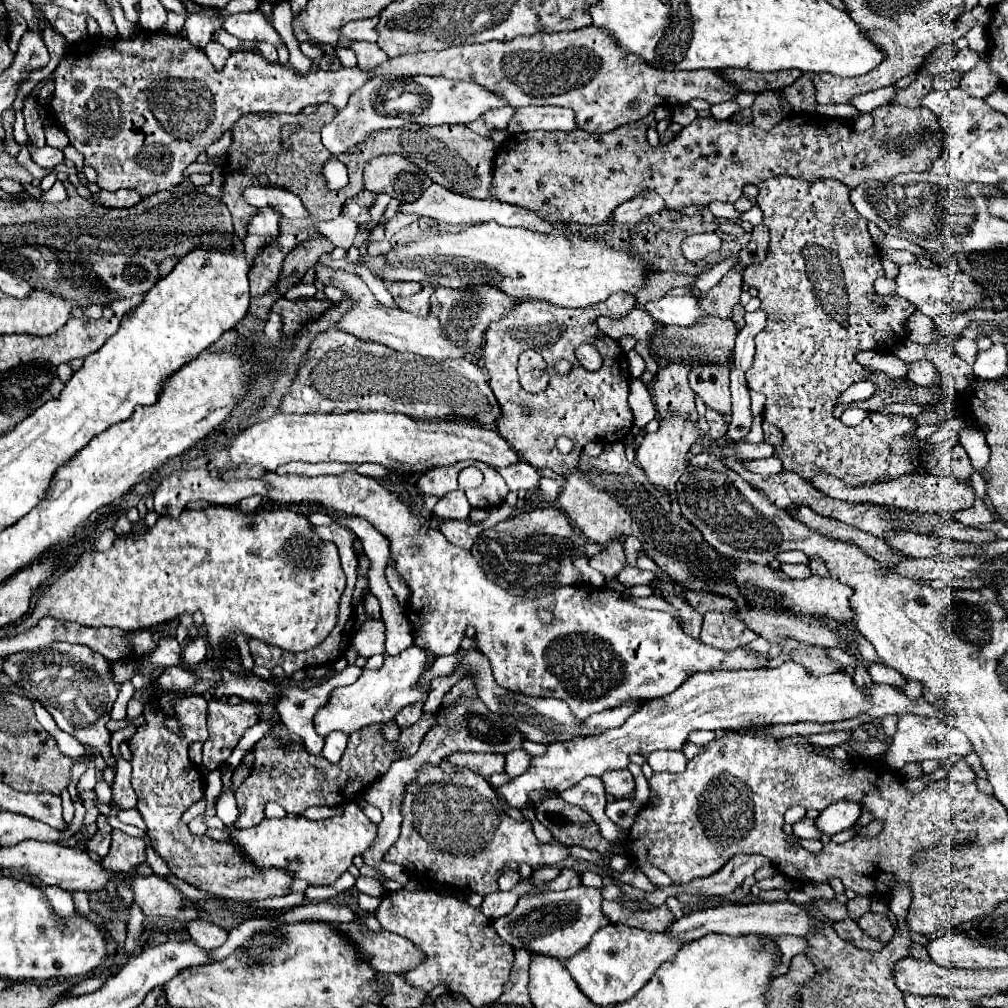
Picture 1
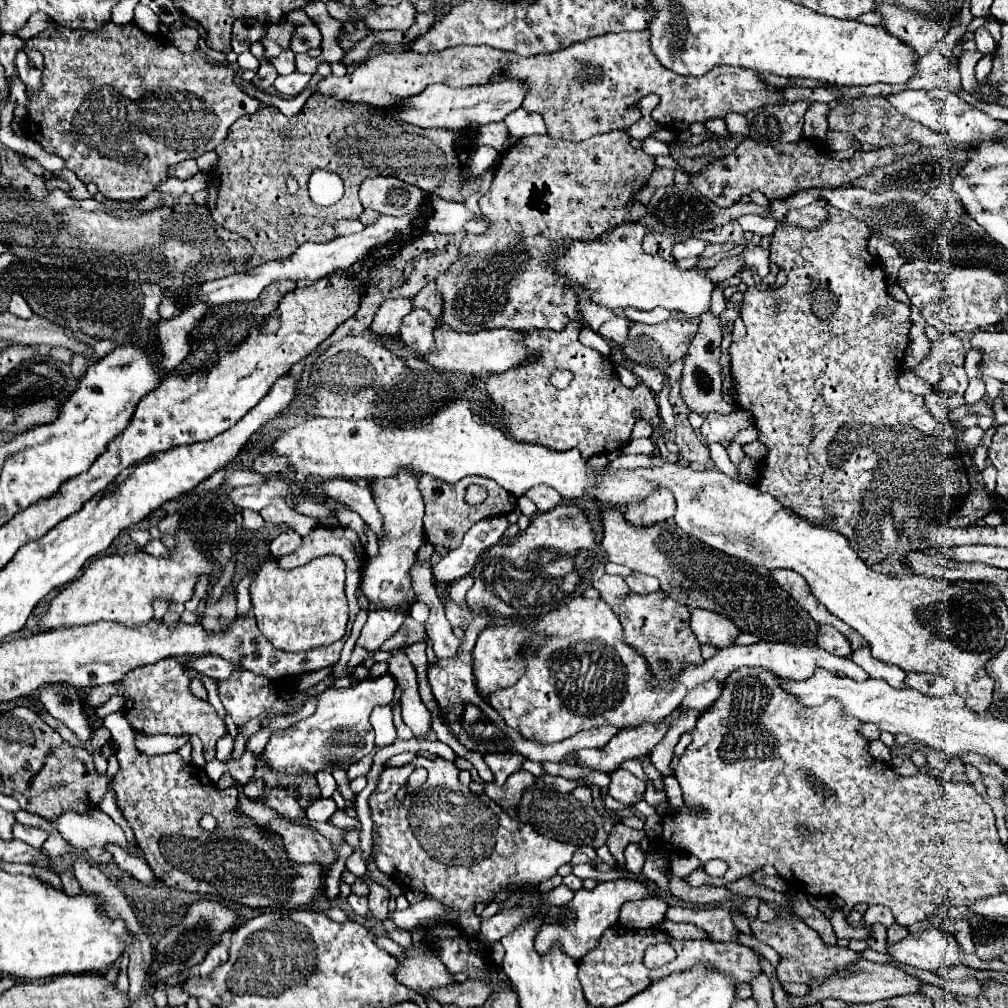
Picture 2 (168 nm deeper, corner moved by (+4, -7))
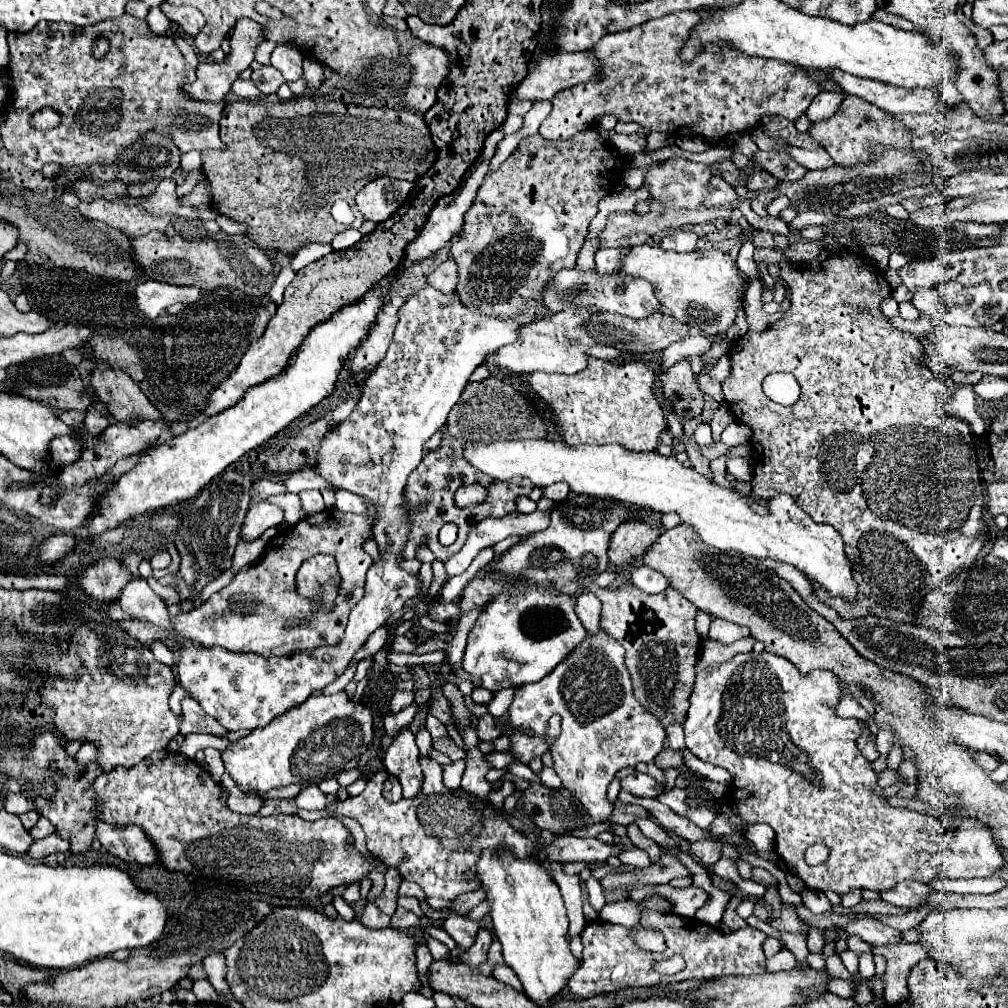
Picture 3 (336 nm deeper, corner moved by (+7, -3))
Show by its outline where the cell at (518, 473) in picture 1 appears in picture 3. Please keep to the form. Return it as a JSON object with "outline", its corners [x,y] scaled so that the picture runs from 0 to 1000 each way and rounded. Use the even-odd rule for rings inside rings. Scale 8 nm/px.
{"outline":[[[554,477],[554,479],[548,479],[548,481],[540,483],[538,489],[540,489],[540,493],[546,493],[550,497],[558,497],[565,491],[565,485],[563,485],[563,481],[560,481],[560,477]]]}

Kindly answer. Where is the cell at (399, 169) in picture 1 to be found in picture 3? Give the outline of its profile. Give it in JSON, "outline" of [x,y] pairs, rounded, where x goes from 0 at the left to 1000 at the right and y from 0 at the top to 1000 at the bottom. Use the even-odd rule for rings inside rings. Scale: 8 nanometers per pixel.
{"outline":[[[375,176],[373,180],[357,188],[357,191],[353,193],[353,205],[361,213],[361,217],[379,221],[403,199],[407,188],[407,180]]]}

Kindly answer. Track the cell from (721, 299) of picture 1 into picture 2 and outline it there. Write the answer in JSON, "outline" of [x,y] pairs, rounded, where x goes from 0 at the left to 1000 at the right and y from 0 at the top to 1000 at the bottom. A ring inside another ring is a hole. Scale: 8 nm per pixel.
{"outline":[[[707,309],[697,311],[693,318],[693,328],[688,334],[684,342],[684,350],[680,354],[680,364],[678,364],[678,374],[676,374],[676,394],[682,400],[682,404],[693,412],[701,410],[725,410],[727,404],[721,402],[715,394],[715,318]]]}

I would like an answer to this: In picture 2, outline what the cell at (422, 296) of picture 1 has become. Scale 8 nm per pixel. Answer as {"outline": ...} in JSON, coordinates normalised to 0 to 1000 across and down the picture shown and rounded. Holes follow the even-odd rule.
{"outline":[[[428,279],[424,285],[420,285],[412,295],[410,295],[410,303],[416,307],[424,307],[428,311],[428,314],[436,314],[438,313],[438,295],[432,287],[432,281]]]}

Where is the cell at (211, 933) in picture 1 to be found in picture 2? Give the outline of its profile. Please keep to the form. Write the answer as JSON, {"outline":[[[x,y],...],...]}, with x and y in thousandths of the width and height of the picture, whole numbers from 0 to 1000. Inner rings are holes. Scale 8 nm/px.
{"outline":[[[221,934],[213,936],[213,938],[205,943],[205,949],[201,951],[201,955],[197,957],[199,969],[205,969],[213,959],[221,957],[221,955],[225,953],[225,949],[227,949],[227,939],[225,939]]]}

